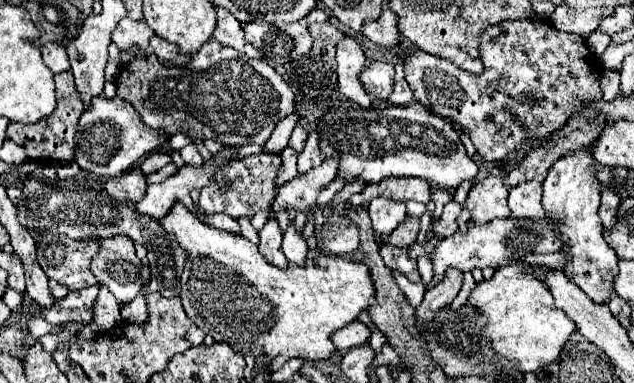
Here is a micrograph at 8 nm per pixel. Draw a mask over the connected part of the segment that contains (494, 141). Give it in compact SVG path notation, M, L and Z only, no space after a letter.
M506 20L496 26L488 26L480 40L480 56L484 62L484 72L480 76L460 70L450 60L436 58L422 50L416 50L406 60L404 70L414 98L432 114L448 122L456 122L462 130L466 130L476 146L476 152L484 160L502 160L528 138L540 140L544 136L552 136L574 112L580 112L584 104L602 100L602 88L598 82L602 64L598 56L588 50L582 36L560 32L544 20Z

